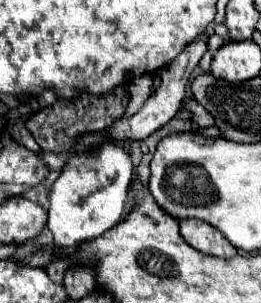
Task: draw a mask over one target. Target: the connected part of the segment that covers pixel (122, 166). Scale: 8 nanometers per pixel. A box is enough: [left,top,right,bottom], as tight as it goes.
[46,143,134,281]

